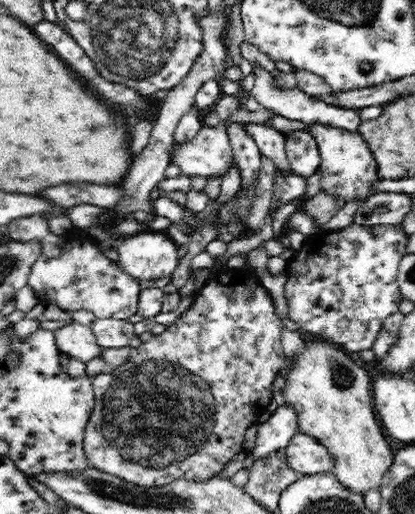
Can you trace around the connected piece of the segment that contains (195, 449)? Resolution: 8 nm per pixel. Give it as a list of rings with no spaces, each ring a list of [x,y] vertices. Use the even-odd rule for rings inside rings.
[[[227,267],[225,270],[209,273],[206,283],[193,295],[192,307],[183,312],[177,322],[167,326],[162,334],[153,335],[149,342],[142,343],[138,348],[131,350],[128,362],[111,373],[99,373],[91,378],[95,406],[93,413],[90,414],[90,420],[87,421],[84,434],[84,450],[90,467],[112,474],[132,485],[139,485],[140,488],[161,488],[177,480],[209,481],[211,477],[223,471],[234,456],[245,451],[245,433],[251,425],[257,423],[258,417],[267,411],[267,406],[273,399],[273,382],[285,366],[282,315],[277,312],[273,299],[267,293],[267,289],[259,284],[255,274],[243,267]]]

